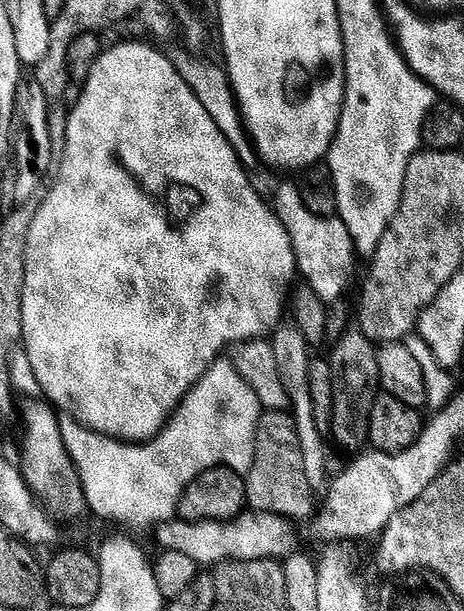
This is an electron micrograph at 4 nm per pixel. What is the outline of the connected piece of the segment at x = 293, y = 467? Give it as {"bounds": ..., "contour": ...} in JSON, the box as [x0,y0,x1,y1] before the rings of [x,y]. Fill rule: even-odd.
{"bounds":[246,411,316,521],"contour":[[[269,411],[263,412],[256,427],[255,458],[251,471],[246,475],[247,506],[258,513],[277,514],[279,517],[290,518],[293,521],[308,518],[314,511],[316,492],[304,473],[304,456],[302,445],[298,437],[297,425],[291,412]]]}

